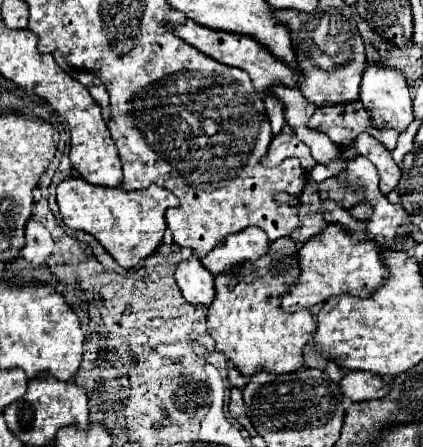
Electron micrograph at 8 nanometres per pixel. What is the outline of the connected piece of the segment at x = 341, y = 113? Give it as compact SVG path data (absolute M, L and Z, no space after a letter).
M361 101L341 103L341 105L323 105L311 116L308 127L317 129L339 147L349 147L359 133L369 133L389 151L397 145L397 131L377 131L369 123L369 111L365 111Z

